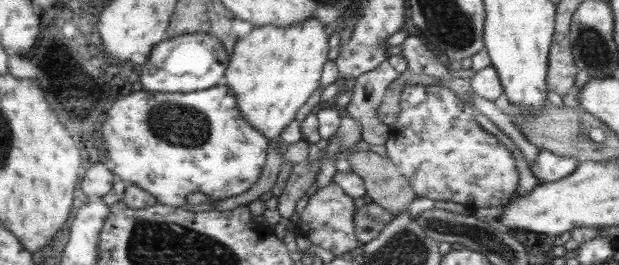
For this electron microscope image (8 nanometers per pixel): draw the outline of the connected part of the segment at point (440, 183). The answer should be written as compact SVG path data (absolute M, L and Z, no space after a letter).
M415 85L407 87L399 96L400 112L390 126L390 136L385 149L391 159L408 180L419 197L436 201L462 203L473 210L476 208L507 205L511 194L517 189L519 173L511 154L493 134L483 131L475 121L475 113L465 105L449 88L437 85Z

